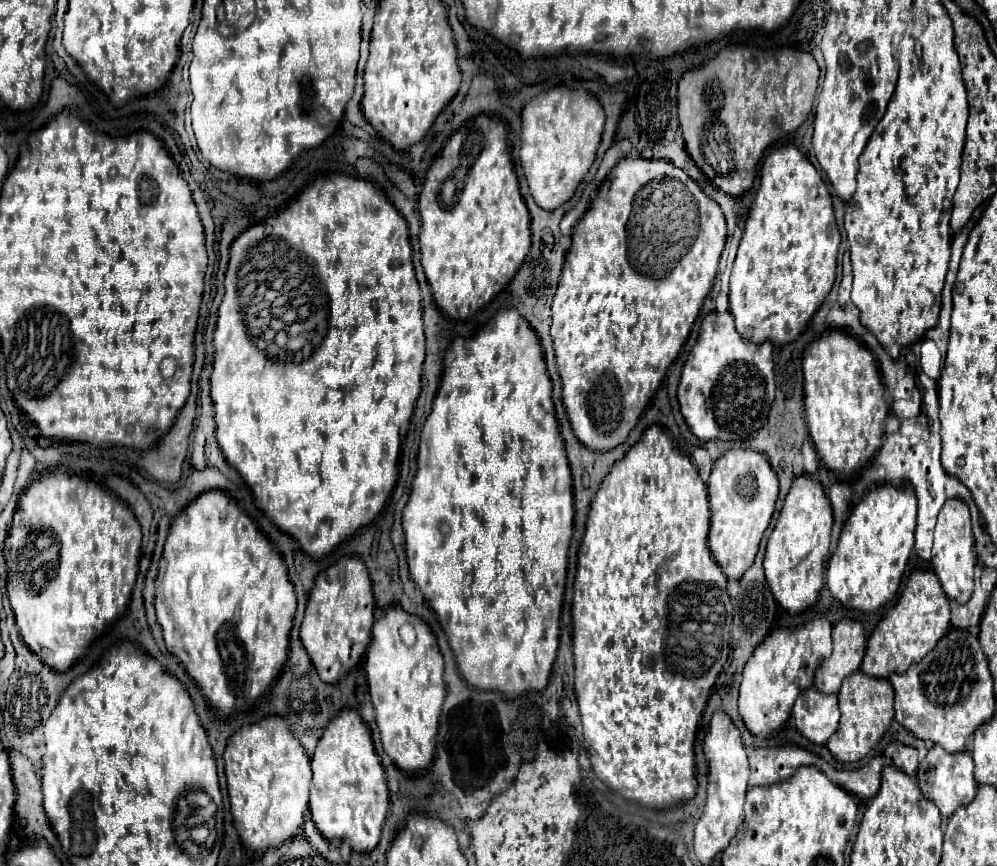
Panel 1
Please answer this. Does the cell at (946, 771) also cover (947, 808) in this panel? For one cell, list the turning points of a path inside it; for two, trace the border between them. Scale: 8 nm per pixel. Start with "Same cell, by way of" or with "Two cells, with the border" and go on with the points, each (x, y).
Same cell, by way of (945, 784)

